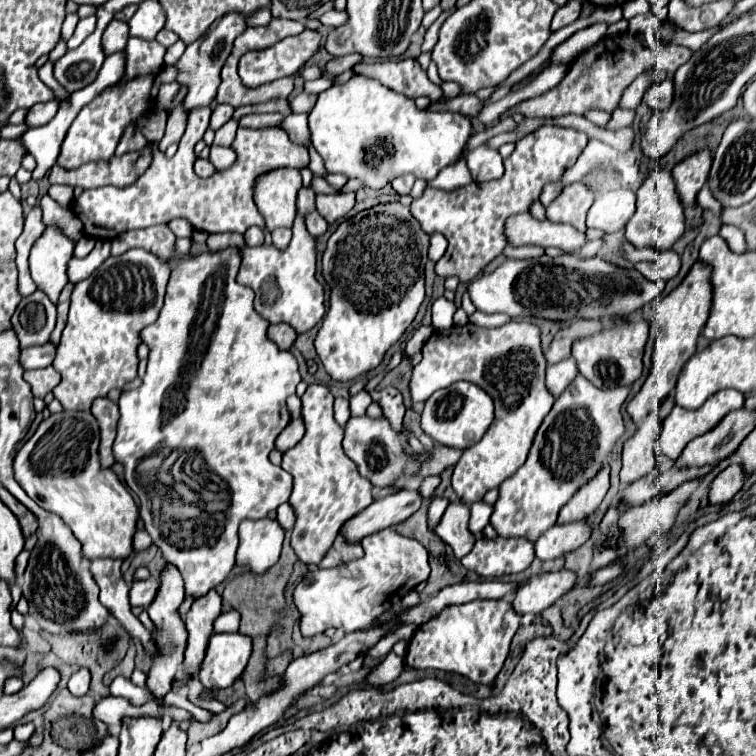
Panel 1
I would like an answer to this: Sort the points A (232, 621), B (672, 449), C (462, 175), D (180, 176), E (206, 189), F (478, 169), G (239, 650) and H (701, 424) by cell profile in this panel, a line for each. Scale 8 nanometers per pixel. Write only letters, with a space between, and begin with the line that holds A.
A
B H
C
D E
F
G

